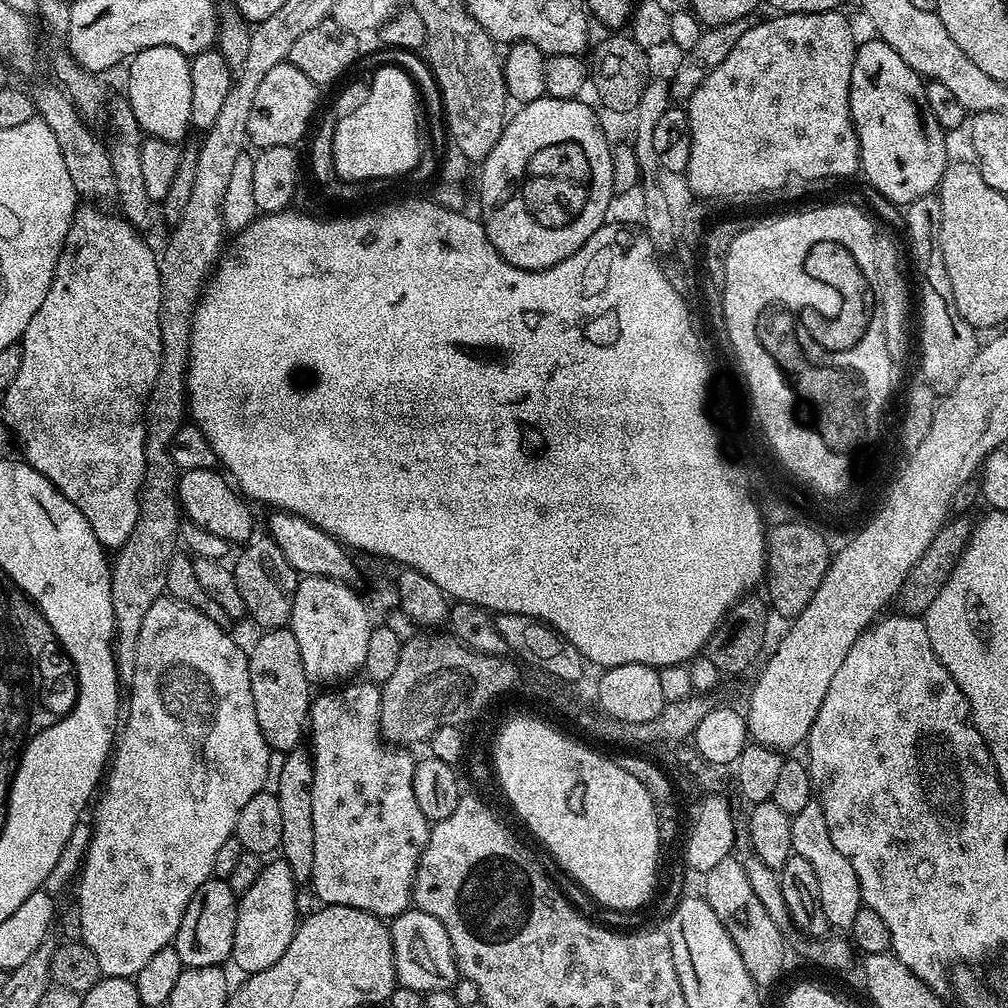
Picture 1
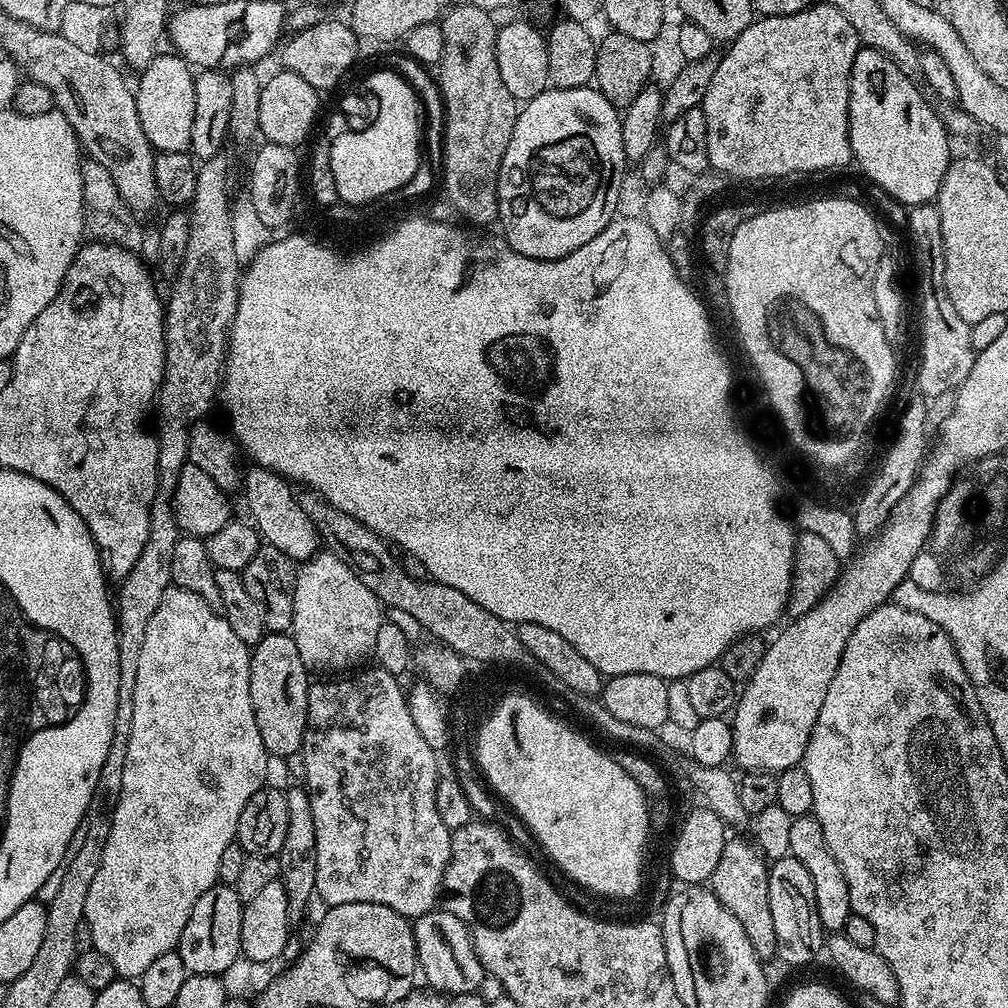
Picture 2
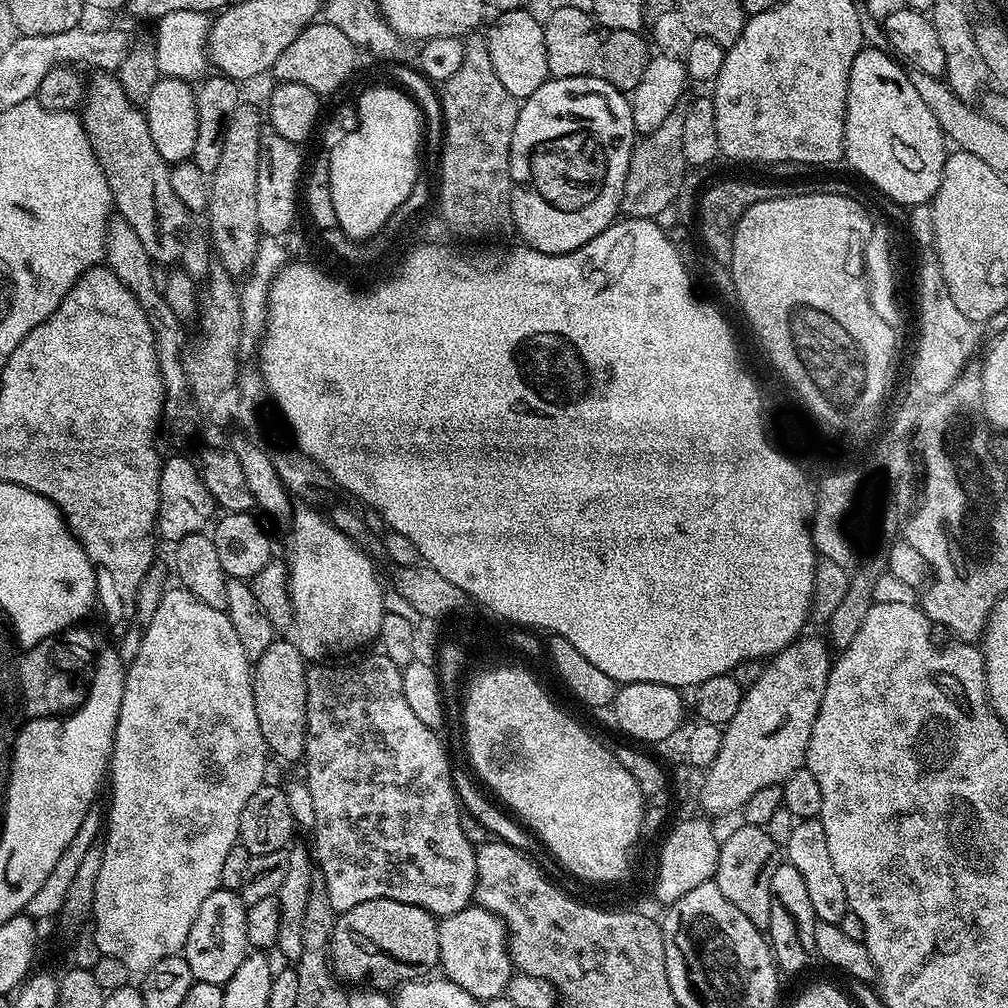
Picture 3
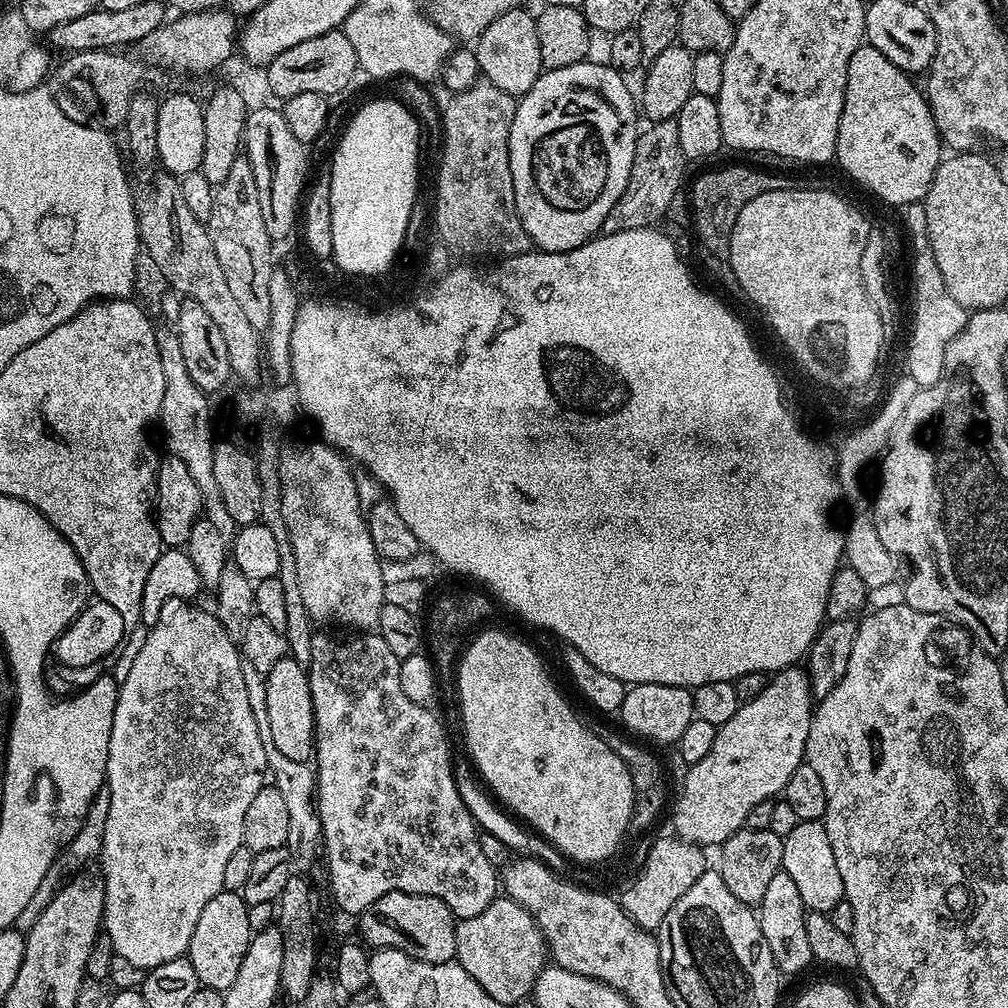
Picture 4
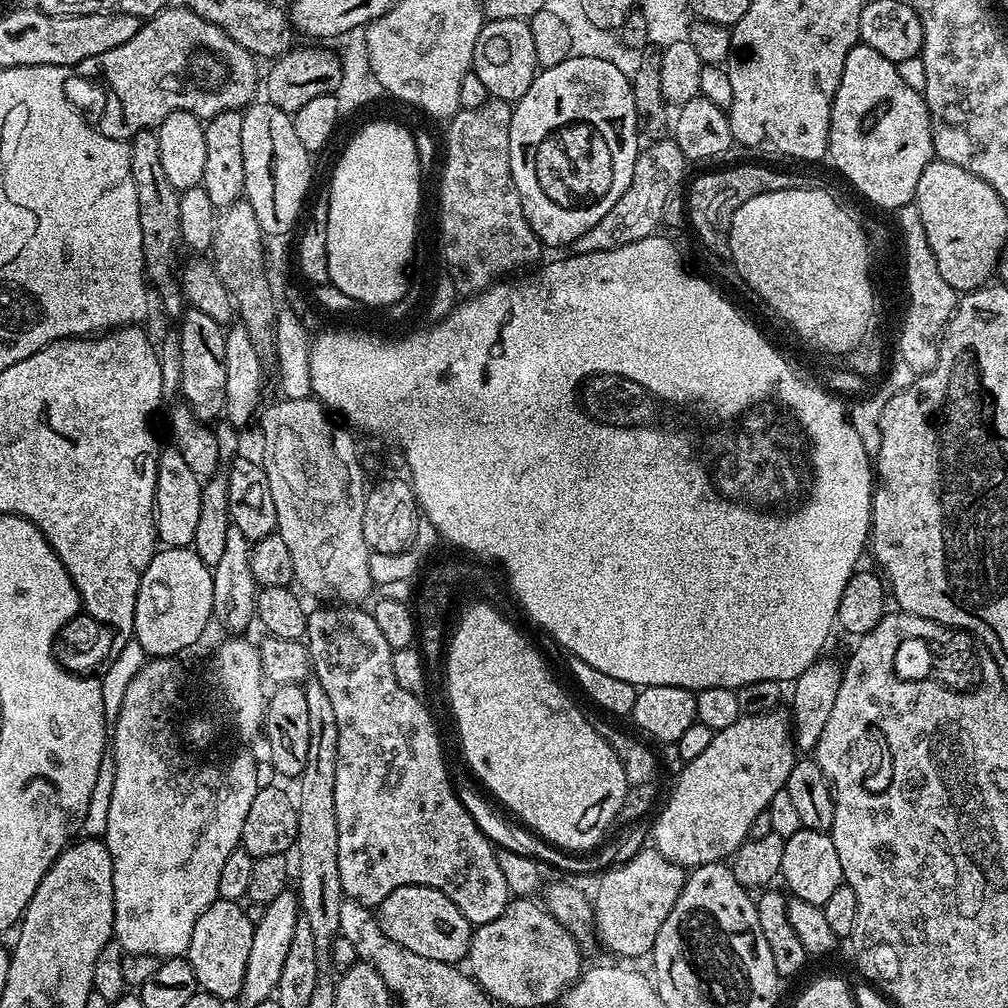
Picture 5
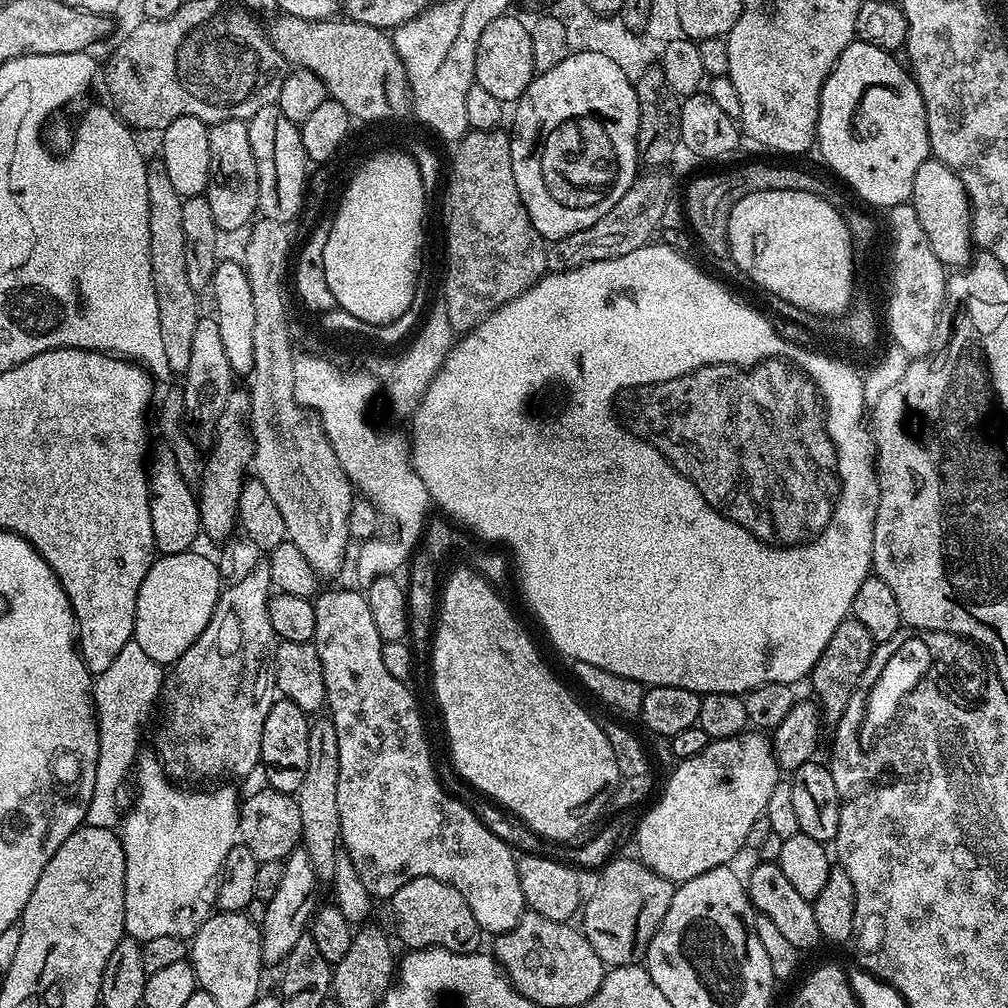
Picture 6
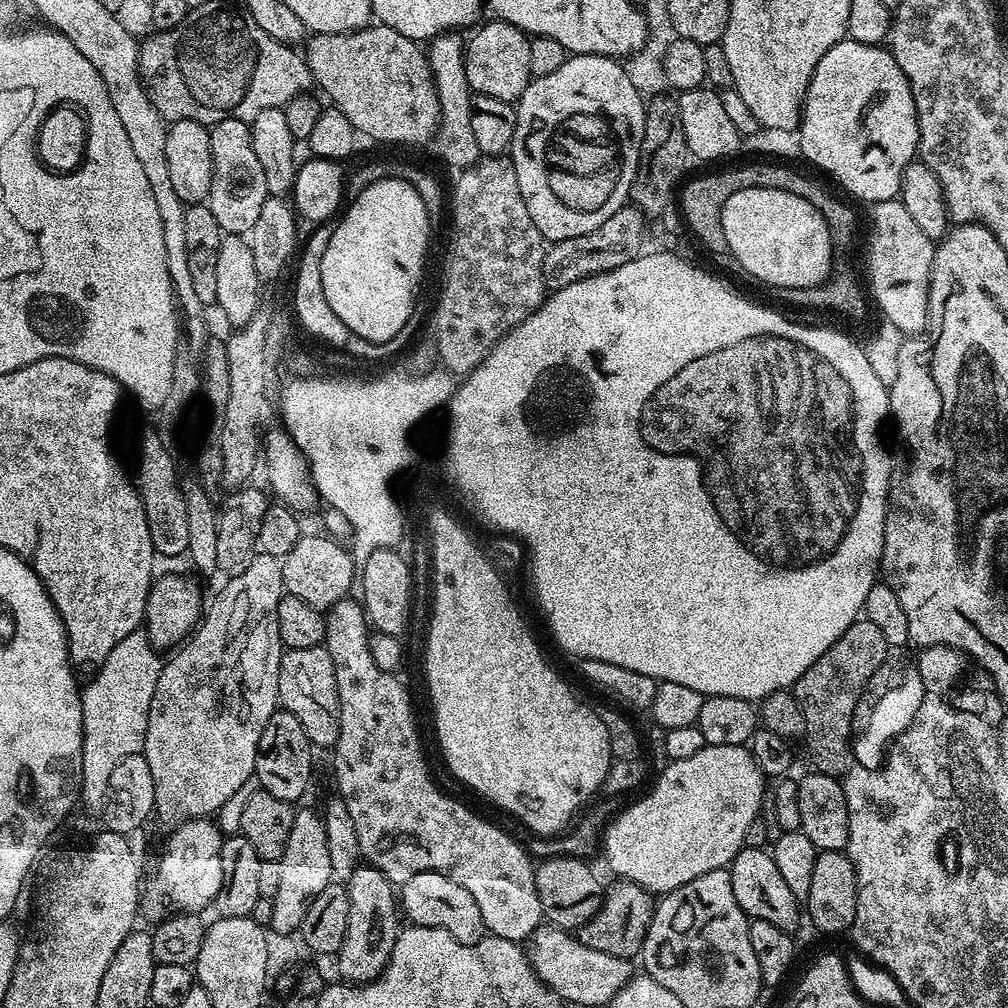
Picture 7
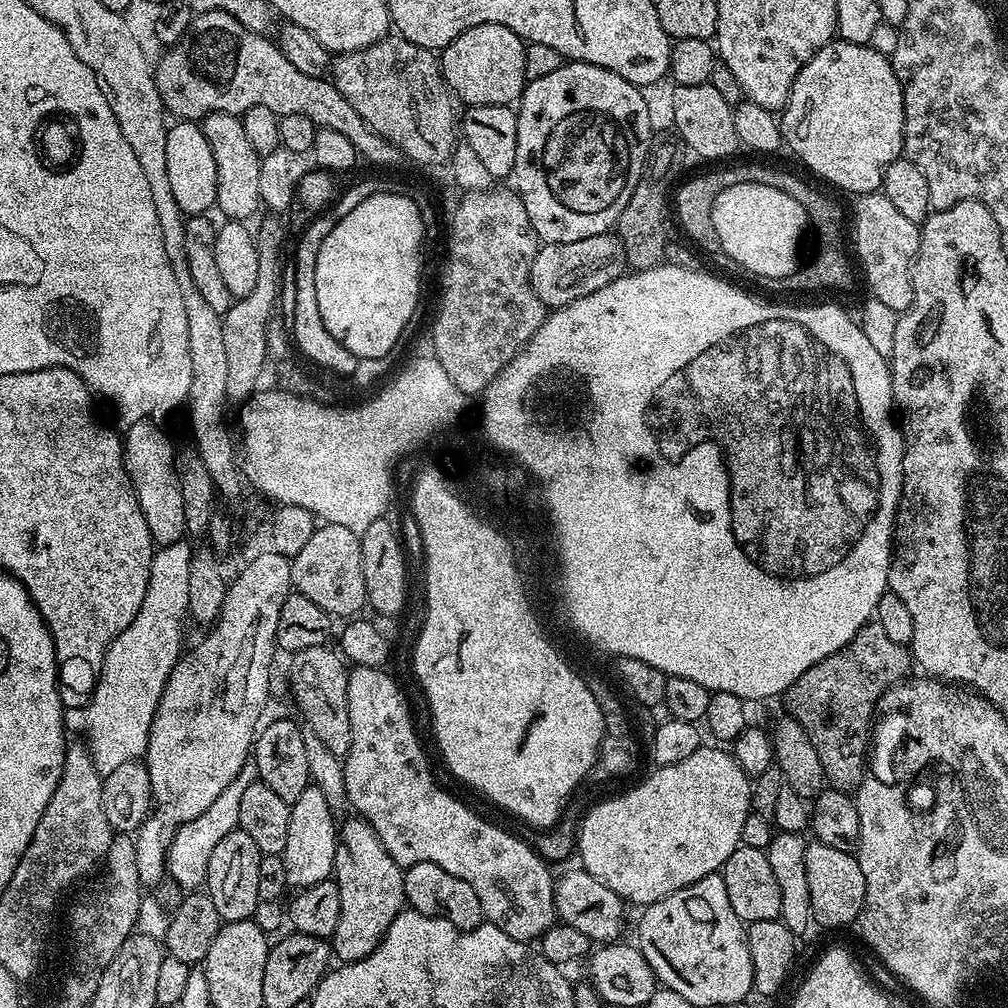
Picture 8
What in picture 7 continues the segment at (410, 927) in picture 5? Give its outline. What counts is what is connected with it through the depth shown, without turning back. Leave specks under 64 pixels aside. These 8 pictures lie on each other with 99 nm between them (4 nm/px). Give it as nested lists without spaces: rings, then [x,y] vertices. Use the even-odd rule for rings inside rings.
[[[437,872],[414,874],[414,878],[399,885],[398,904],[402,909],[403,919],[409,925],[441,928],[446,930],[446,934],[450,934],[463,944],[473,944],[483,940],[486,935],[482,922],[482,910],[478,910],[478,902],[474,902],[470,890],[458,886],[458,882],[450,882],[446,874]]]

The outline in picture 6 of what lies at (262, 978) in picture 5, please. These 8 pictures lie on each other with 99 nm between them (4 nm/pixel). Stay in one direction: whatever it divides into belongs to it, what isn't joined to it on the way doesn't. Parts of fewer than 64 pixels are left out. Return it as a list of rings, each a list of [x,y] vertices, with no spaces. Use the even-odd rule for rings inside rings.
[[[304,847],[295,848],[282,862],[282,882],[270,898],[266,906],[266,922],[260,924],[260,941],[262,942],[262,958],[265,965],[283,965],[284,960],[294,950],[298,938],[306,935],[310,921],[318,907],[316,901],[316,886],[318,879],[310,862],[310,857]]]

